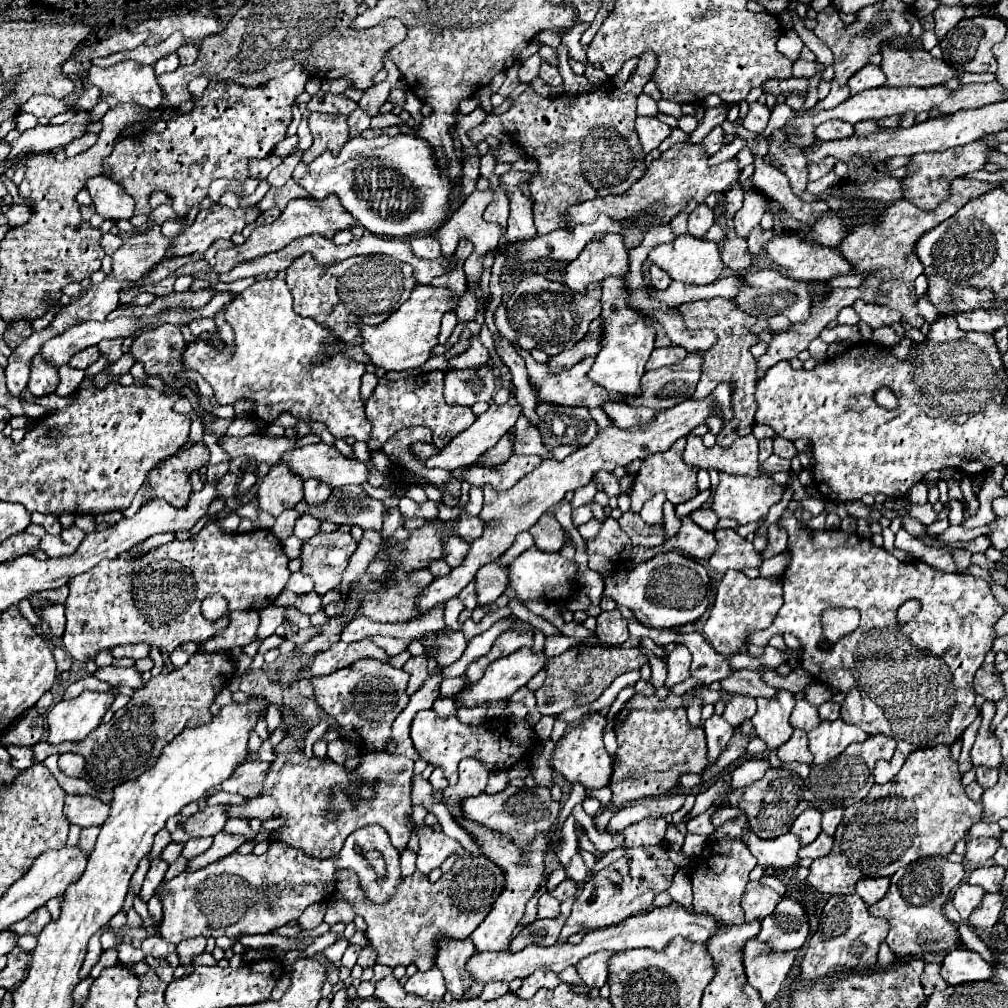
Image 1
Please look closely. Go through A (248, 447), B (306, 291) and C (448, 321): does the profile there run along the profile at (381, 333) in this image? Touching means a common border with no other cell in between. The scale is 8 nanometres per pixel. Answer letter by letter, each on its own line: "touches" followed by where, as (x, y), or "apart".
A: apart
B: touches (390, 314)
C: touches (440, 324)

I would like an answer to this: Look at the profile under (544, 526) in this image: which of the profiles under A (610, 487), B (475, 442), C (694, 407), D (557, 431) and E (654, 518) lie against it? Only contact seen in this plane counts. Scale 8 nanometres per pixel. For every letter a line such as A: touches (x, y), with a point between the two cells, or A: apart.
A: apart
B: apart
C: touches (539, 518)
D: apart
E: apart

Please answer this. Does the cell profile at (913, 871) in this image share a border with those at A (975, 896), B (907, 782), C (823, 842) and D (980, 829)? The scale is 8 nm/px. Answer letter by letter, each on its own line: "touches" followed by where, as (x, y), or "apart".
A: touches (956, 886)
B: touches (916, 860)
C: apart
D: apart

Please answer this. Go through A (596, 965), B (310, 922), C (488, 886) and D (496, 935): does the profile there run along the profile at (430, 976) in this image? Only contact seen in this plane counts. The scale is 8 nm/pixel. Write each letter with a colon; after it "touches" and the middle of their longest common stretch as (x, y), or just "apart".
A: apart
B: apart
C: touches (427, 970)
D: apart

